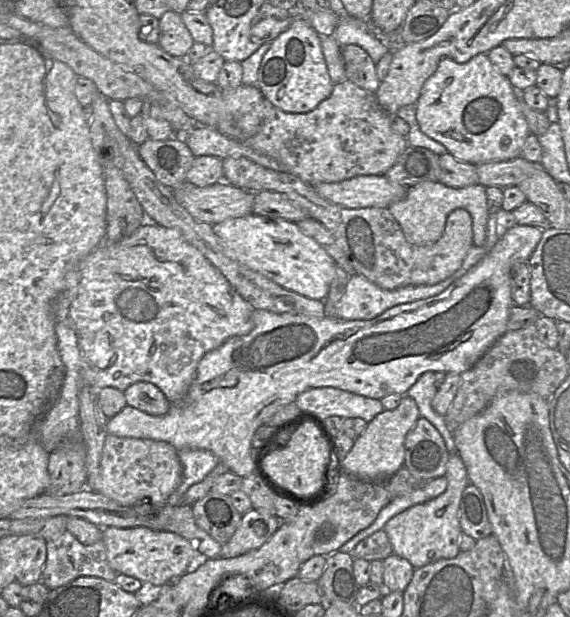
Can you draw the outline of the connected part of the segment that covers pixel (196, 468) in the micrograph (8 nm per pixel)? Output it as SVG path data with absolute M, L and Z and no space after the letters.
M181 449L177 451L183 467L182 481L167 499L167 504L177 506L182 504L182 495L190 486L201 482L220 462L219 458L210 450Z

